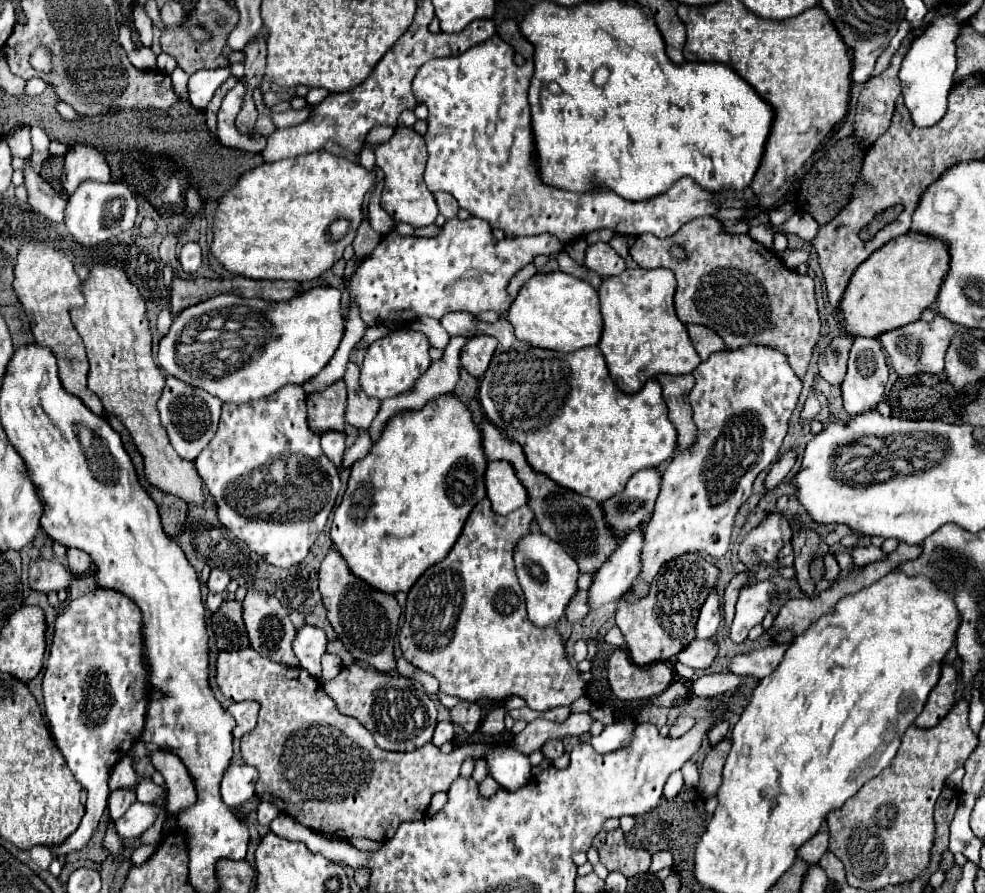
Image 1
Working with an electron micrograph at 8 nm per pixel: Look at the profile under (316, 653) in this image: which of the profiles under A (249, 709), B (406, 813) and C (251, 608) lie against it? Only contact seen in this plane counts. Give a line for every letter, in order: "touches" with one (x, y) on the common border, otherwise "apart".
A: apart
B: touches (308, 672)
C: touches (293, 649)

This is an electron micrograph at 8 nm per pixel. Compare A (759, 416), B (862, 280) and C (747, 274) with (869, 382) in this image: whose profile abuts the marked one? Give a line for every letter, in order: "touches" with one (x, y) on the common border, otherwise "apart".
A: apart
B: touches (864, 336)
C: apart

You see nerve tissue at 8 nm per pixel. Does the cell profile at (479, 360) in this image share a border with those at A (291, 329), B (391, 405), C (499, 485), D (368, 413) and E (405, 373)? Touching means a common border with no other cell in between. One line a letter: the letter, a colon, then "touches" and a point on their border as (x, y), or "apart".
A: apart
B: touches (459, 356)
C: apart
D: apart
E: apart

